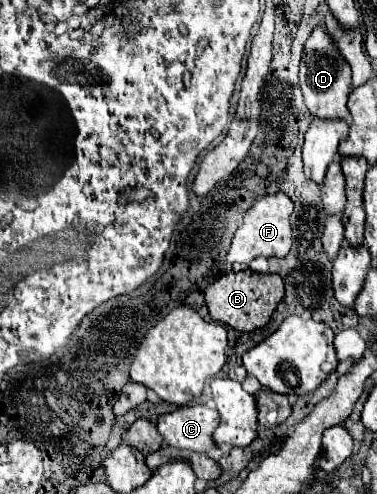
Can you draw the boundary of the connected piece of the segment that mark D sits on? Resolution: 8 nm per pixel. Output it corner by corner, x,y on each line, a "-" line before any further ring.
322,26
314,28
312,36
304,44
304,56
300,62
300,88
304,96
304,104
308,112
314,118
336,118
336,120
346,120
348,114
348,96
350,96
350,70
348,62
344,62
344,56
332,46
332,40
328,34
324,34

